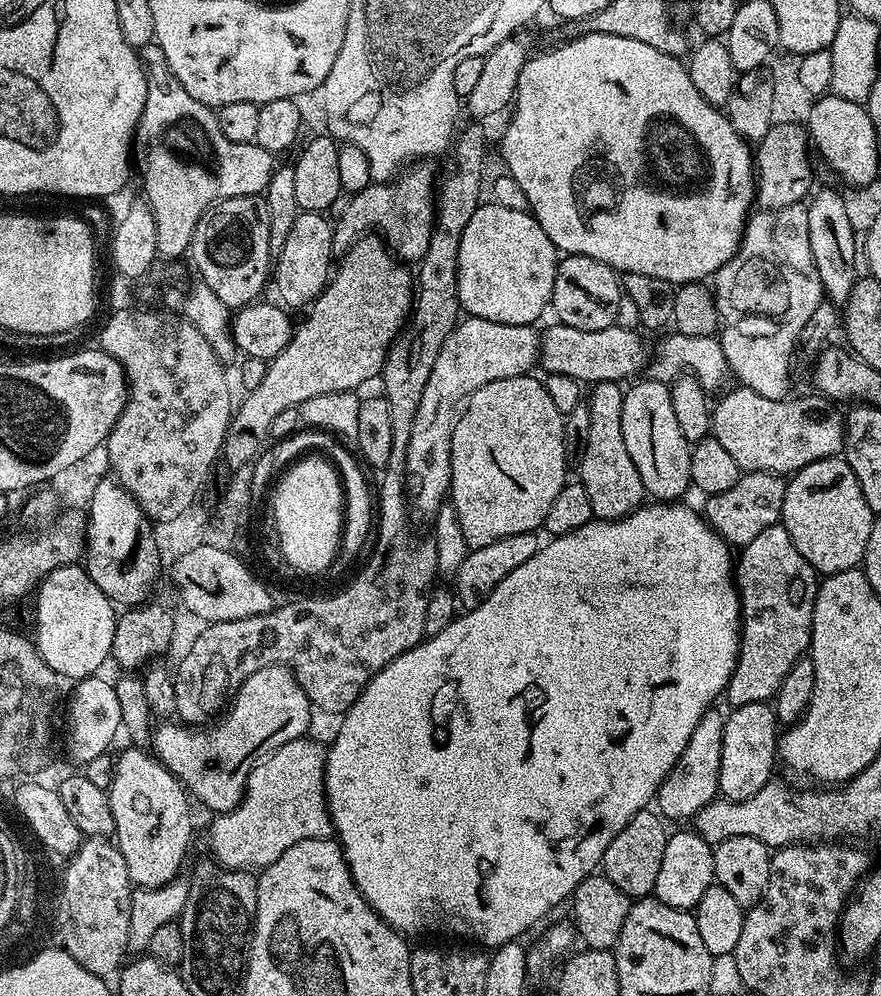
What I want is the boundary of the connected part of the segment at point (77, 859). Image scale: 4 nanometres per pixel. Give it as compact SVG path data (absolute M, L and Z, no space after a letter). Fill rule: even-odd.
M88 838L81 843L80 849L67 861L68 868L62 874L67 882L67 905L65 912L65 930L68 947L65 952L86 966L90 974L112 978L119 973L128 952L128 915L134 895L134 885L126 870L126 858L122 858L119 848L108 838Z

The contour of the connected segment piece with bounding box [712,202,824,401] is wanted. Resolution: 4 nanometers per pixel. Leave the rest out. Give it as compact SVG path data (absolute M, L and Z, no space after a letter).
M801 202L753 213L745 225L739 250L716 272L712 289L718 310L724 310L726 314L777 317L787 322L788 328L784 328L782 340L776 340L776 348L754 348L754 360L750 360L752 348L732 348L726 354L731 375L736 376L743 387L774 401L787 399L790 358L795 353L788 338L792 338L792 334L799 336L818 303L824 299L821 276L810 249L807 205Z

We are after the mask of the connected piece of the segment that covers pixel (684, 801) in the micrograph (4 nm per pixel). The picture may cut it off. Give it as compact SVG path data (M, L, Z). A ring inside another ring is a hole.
M709 710L702 714L698 726L694 726L694 734L690 734L690 742L686 742L686 750L682 750L682 758L674 762L674 770L662 782L656 791L655 807L665 821L691 821L700 811L717 799L718 770L722 766L722 730L724 729L723 711Z

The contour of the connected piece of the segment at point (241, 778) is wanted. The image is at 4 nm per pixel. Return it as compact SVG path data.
M277 662L239 681L219 722L207 730L193 730L183 722L157 723L150 748L156 759L180 779L197 805L205 804L212 814L219 814L240 805L250 770L286 742L301 739L311 716L314 709L291 667Z

